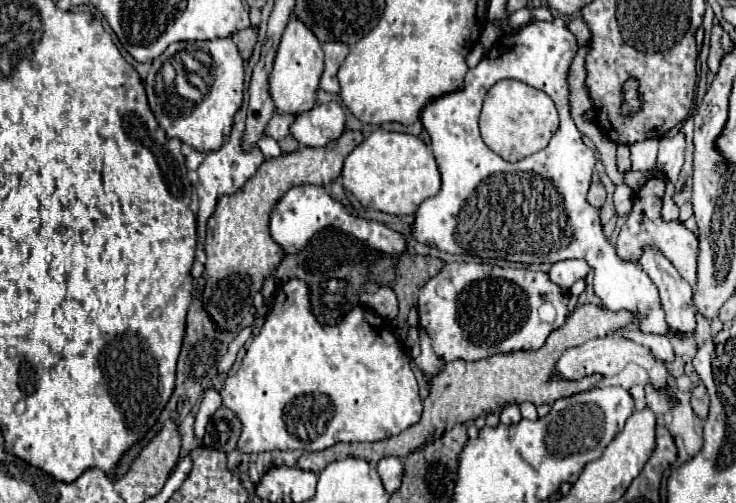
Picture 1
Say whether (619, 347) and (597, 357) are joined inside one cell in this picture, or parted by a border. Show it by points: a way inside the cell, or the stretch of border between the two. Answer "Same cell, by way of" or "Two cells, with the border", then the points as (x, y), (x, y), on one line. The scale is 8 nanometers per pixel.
Same cell, by way of (608, 357)

